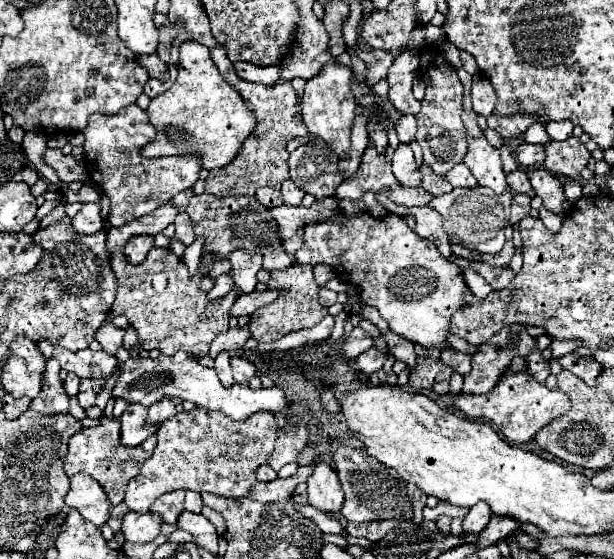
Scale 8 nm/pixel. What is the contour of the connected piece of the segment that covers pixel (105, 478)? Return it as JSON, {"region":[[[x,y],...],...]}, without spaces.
{"region":[[[103,419],[97,427],[87,427],[69,441],[69,453],[65,457],[65,473],[67,477],[73,477],[75,473],[87,473],[91,475],[101,487],[107,491],[107,497],[113,505],[123,501],[125,487],[131,477],[135,477],[143,465],[143,461],[149,457],[147,451],[141,447],[123,447],[119,445],[119,421],[117,419]]]}

